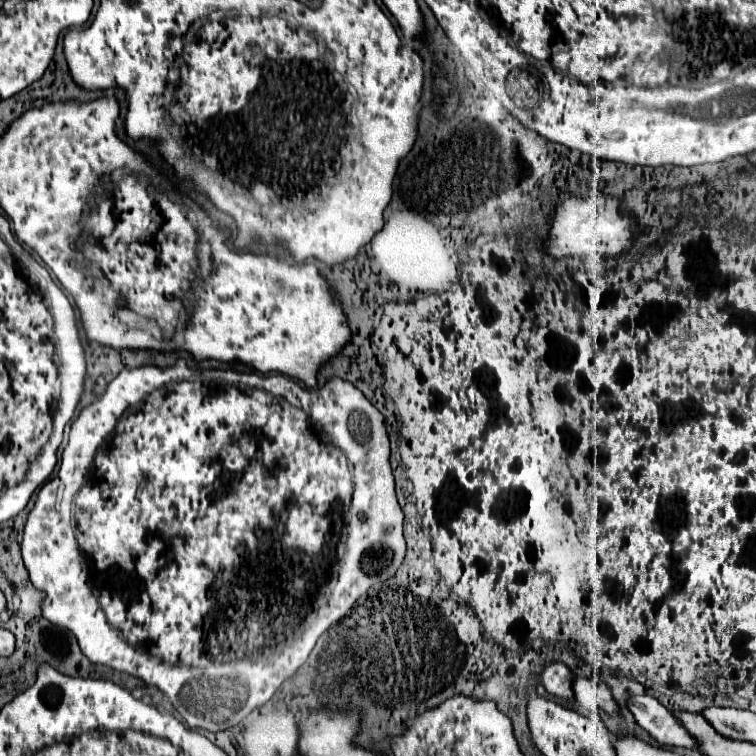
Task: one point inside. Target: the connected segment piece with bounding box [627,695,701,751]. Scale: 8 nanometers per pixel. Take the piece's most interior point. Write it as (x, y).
(660, 723)

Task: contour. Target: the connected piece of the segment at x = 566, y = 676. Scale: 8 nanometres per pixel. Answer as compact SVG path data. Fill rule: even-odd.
M551 663L541 673L539 679L543 681L545 689L561 699L575 701L573 697L573 673L563 663Z

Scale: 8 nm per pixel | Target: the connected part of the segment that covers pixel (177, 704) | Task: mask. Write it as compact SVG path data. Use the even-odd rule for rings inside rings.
M177 359L177 363L169 365L169 367L143 365L143 367L135 367L135 369L123 369L107 385L105 395L101 399L97 399L95 403L91 403L89 407L85 407L79 413L79 417L73 421L71 433L69 433L69 443L63 449L59 473L55 479L47 481L43 485L43 489L39 491L39 497L35 501L35 507L29 513L29 519L27 519L25 531L23 531L21 551L23 551L23 561L29 571L31 583L39 591L45 593L43 607L41 607L43 617L49 619L53 625L69 629L75 635L81 651L89 657L91 663L99 663L99 665L107 665L117 671L125 671L129 675L141 677L145 683L155 685L171 699L173 707L181 713L181 717L187 721L189 727L201 727L207 731L223 731L223 729L235 727L253 709L267 703L285 679L289 679L297 673L297 669L305 663L311 649L315 647L319 635L323 631L327 631L333 623L337 623L355 605L357 597L361 597L373 585L391 579L405 561L407 545L405 545L405 537L403 537L403 511L401 511L397 497L395 497L395 479L393 479L391 465L389 465L389 435L387 435L387 427L385 427L385 417L379 413L379 409L375 405L371 405L371 401L351 381L345 381L341 377L331 377L323 387L309 389L309 393L307 393L305 387L301 387L297 381L283 377L283 375L265 377L255 371L239 371L233 368L205 370L189 367L185 363L185 359ZM198 372L203 379L190 379L190 373L195 373L197 376ZM263 389L286 400L291 405L285 405L285 401L277 401L277 397L269 397L269 393L265 393ZM349 463L353 465L353 489L349 489L349 479L351 479L349 477ZM297 473L299 473L299 499L297 499L297 489L295 489L295 481L293 481ZM311 483L315 489L315 511L299 511L297 539L283 537L287 513L283 513L283 517L281 517L281 505L285 509L289 509L289 503L301 501L303 509L309 507L303 503L311 501L311 499L307 499L307 497L311 497ZM77 545L91 559L91 563L87 567L83 567L81 551L77 549ZM231 565L233 565L233 573L235 573L233 575L233 601L231 601Z

